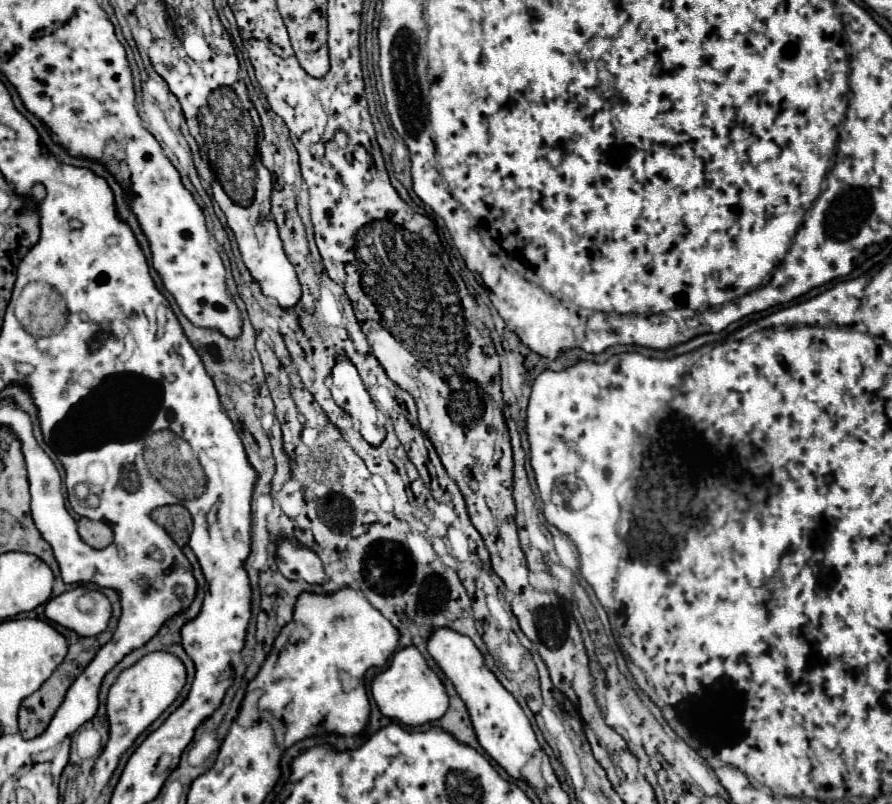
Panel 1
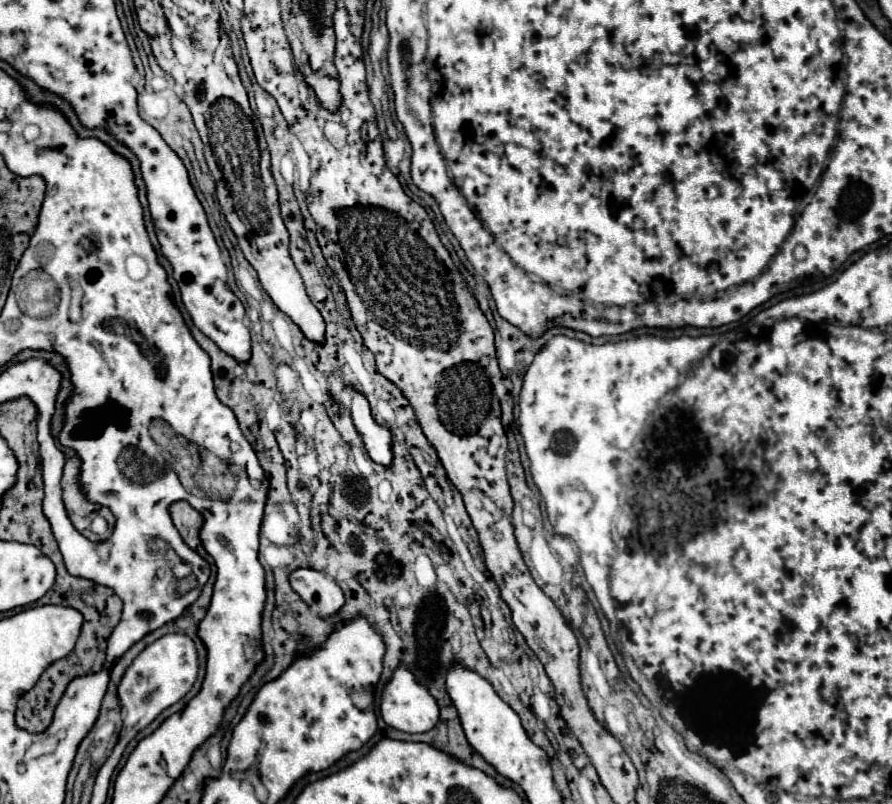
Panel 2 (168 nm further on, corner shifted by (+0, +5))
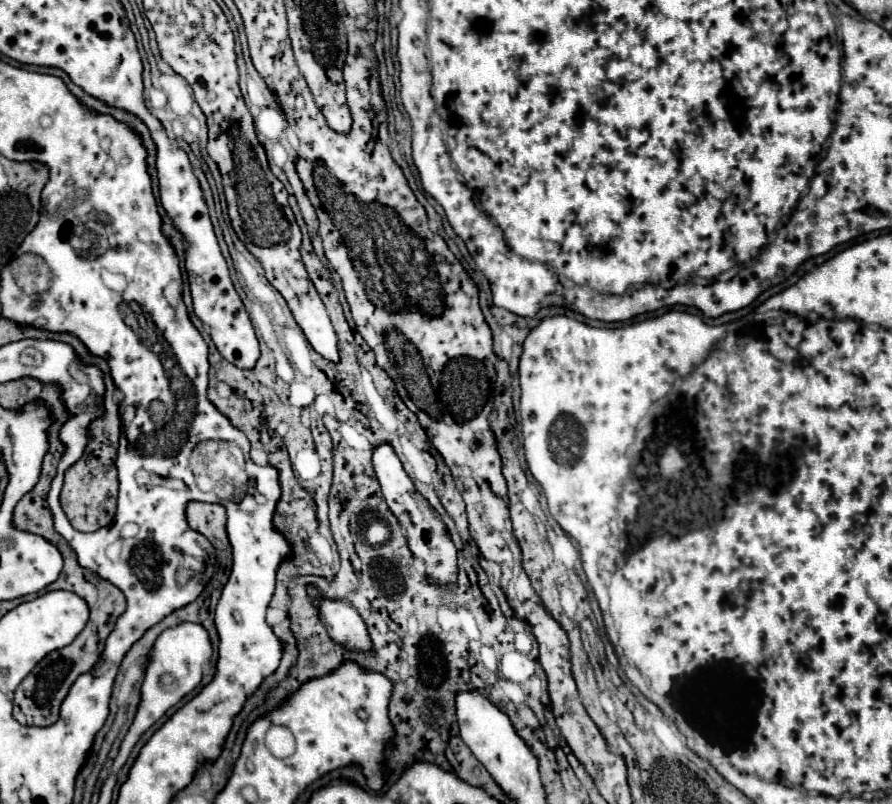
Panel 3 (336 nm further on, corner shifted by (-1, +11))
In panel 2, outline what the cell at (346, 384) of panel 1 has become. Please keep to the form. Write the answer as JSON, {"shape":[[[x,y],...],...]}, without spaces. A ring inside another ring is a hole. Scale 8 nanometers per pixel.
{"shape":[[[354,391],[350,409],[352,409],[354,425],[364,439],[370,459],[382,467],[390,467],[392,465],[392,435],[390,435],[390,431],[372,419],[370,405],[362,393]]]}

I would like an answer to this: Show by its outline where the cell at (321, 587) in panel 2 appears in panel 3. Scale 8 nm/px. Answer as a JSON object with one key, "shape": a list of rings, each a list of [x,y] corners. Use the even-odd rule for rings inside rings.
{"shape":[[[307,585],[307,595],[317,605],[319,619],[333,641],[341,645],[349,645],[355,651],[369,649],[371,639],[367,635],[367,627],[361,615],[357,613],[357,609],[349,601],[329,599],[315,585]]]}

